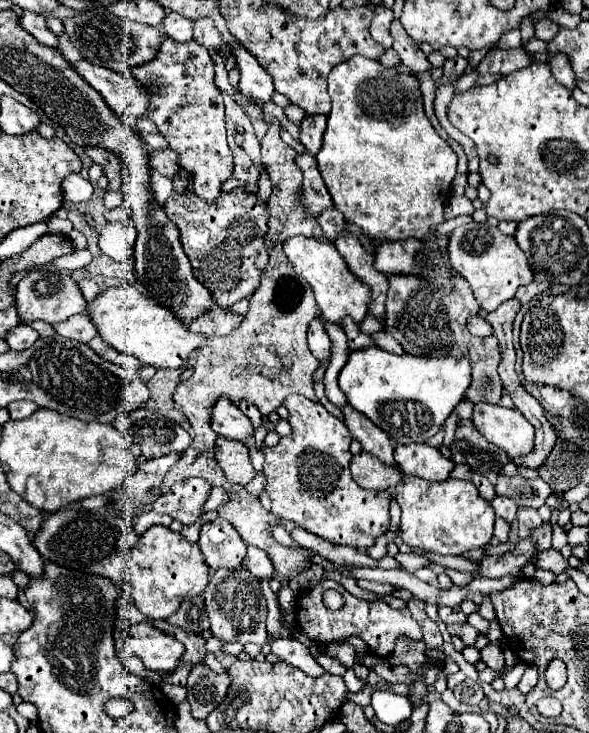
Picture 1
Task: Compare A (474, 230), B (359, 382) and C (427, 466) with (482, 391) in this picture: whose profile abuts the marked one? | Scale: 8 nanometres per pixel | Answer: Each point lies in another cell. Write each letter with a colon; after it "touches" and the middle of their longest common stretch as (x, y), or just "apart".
A: touches (470, 288)
B: touches (440, 357)
C: apart

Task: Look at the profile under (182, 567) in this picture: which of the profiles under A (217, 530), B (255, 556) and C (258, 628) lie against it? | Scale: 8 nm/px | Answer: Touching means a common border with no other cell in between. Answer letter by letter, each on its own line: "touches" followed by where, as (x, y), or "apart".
A: touches (203, 557)
B: apart
C: touches (207, 583)

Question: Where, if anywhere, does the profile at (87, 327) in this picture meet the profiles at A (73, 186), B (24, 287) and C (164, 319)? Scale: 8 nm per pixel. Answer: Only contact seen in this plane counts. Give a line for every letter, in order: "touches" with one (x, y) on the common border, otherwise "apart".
A: apart
B: touches (68, 317)
C: touches (92, 322)

